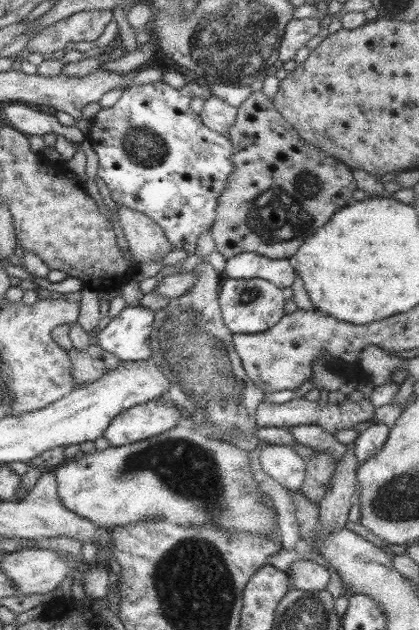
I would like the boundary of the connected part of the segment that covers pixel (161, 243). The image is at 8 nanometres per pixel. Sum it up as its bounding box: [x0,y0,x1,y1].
[116,203,174,265]

